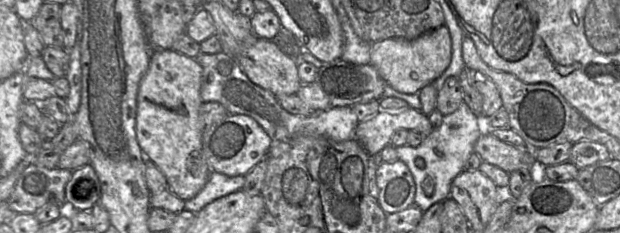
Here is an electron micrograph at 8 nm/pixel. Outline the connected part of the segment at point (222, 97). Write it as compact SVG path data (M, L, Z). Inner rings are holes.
M224 52L200 54L194 58L203 68L200 96L205 102L222 104L229 114L242 114L252 117L269 135L272 142L288 141L299 135L324 136L341 142L355 137L359 123L356 113L350 106L334 107L324 111L315 111L308 116L299 116L287 112L276 96L253 83L243 72L235 58Z

